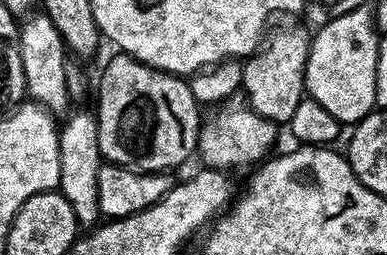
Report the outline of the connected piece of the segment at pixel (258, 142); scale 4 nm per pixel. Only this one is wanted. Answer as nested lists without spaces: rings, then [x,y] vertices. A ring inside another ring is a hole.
[[[242,95],[231,96],[223,102],[218,112],[219,114],[209,124],[206,123],[199,131],[197,154],[202,158],[204,167],[214,171],[232,170],[231,168],[239,164],[249,164],[253,161],[256,163],[272,151],[270,148],[277,138],[278,127],[250,108],[245,109]]]

